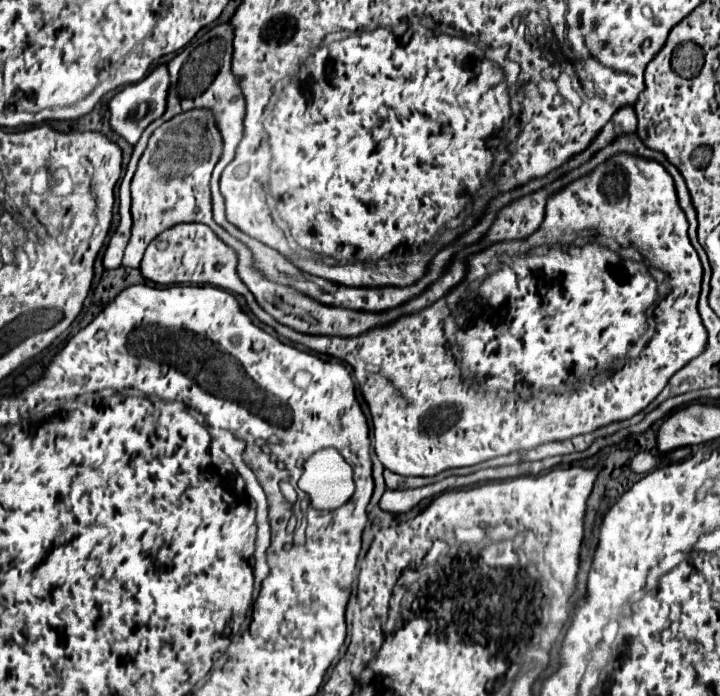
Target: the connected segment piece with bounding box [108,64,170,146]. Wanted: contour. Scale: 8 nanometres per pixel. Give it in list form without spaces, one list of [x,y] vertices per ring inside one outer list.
[[[166,64],[156,66],[146,78],[142,78],[138,84],[130,84],[116,92],[116,96],[110,100],[110,126],[114,132],[124,136],[132,146],[140,140],[144,128],[160,118],[166,112],[166,98],[170,90],[170,76]]]

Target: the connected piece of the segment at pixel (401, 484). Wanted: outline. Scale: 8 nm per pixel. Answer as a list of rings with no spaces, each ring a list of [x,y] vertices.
[[[384,470],[384,480],[386,480],[386,486],[392,488],[392,490],[406,490],[406,488],[418,488],[418,486],[426,486],[436,482],[441,476],[434,477],[408,477],[400,476],[400,474],[394,474],[390,470]]]

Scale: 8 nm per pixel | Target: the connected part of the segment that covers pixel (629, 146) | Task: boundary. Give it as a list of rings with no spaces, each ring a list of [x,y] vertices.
[[[636,132],[618,136],[614,142],[610,142],[606,148],[602,148],[602,152],[596,152],[586,164],[590,164],[592,168],[596,168],[596,164],[602,164],[608,156],[612,156],[612,154],[616,154],[616,152],[632,152],[632,154],[638,154],[638,156],[648,156],[648,158],[658,160],[660,164],[664,164],[664,168],[668,166],[668,158],[662,156],[660,152],[650,150],[648,146],[644,146],[644,142],[638,138]]]

